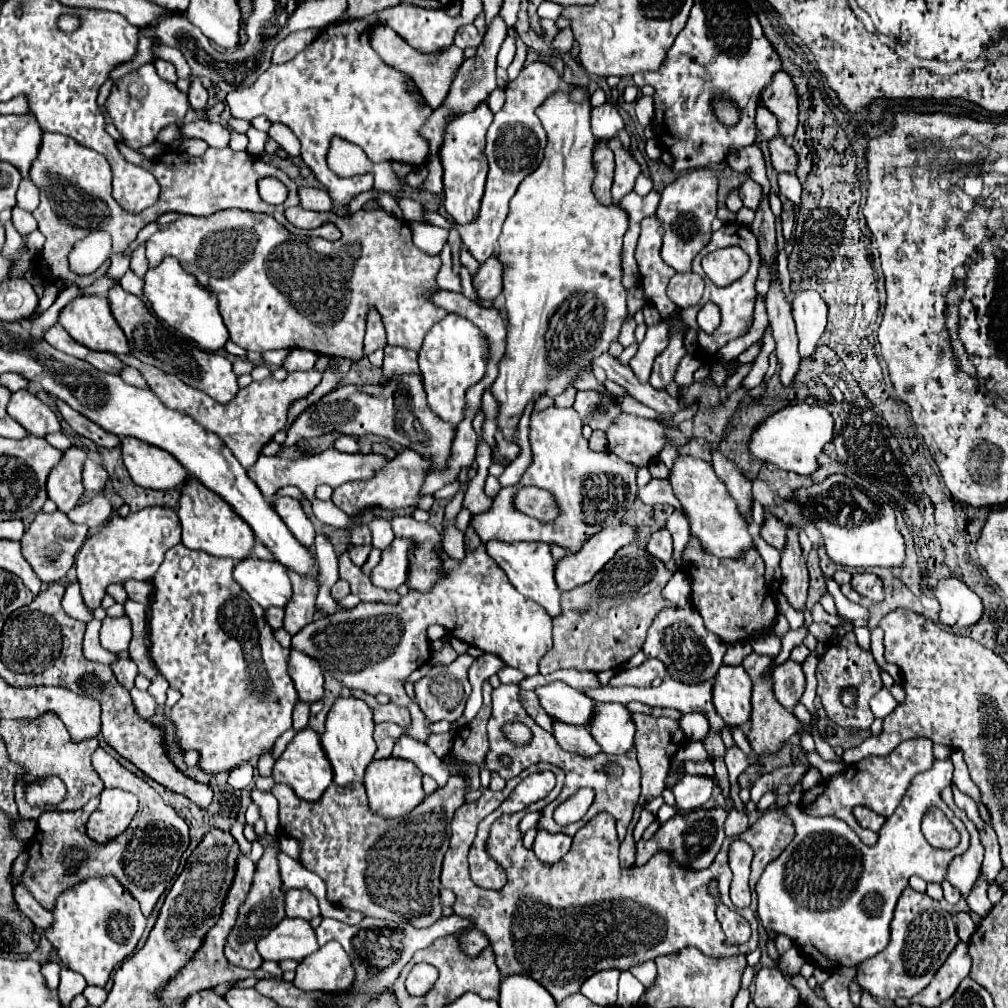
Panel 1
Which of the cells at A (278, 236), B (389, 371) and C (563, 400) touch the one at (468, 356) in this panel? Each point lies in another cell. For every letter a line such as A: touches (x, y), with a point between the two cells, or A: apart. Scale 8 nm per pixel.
A: touches (430, 329)
B: touches (418, 364)
C: apart

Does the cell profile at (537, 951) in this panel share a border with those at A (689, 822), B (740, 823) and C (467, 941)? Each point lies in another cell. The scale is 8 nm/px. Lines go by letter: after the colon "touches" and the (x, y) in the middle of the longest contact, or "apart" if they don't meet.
A: touches (679, 863)
B: touches (738, 834)
C: touches (482, 933)

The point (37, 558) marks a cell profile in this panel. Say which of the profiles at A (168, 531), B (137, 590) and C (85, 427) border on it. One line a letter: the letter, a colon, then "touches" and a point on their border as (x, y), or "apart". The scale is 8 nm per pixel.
A: touches (80, 548)
B: apart
C: apart

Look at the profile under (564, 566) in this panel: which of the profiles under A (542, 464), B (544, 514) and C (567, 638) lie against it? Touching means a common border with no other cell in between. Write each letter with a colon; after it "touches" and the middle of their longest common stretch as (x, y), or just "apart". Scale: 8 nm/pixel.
A: touches (592, 535)
B: apart
C: touches (599, 569)

